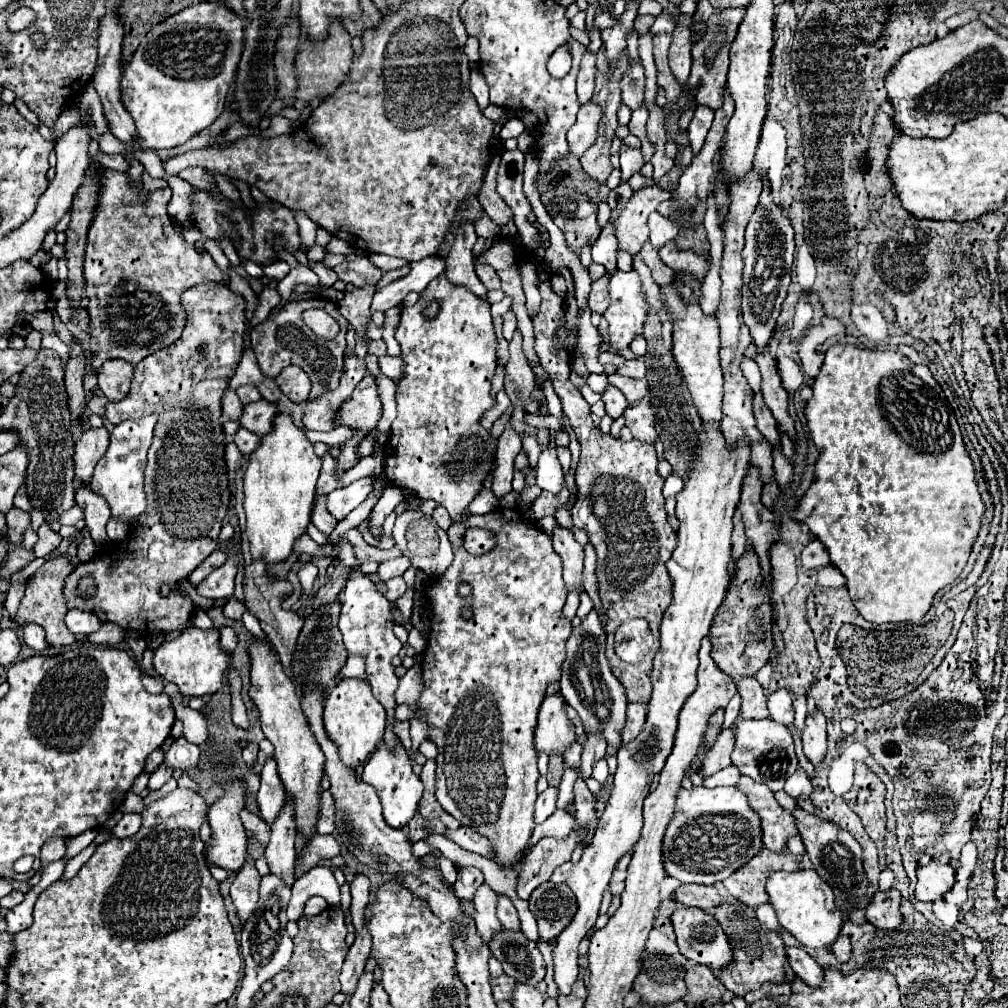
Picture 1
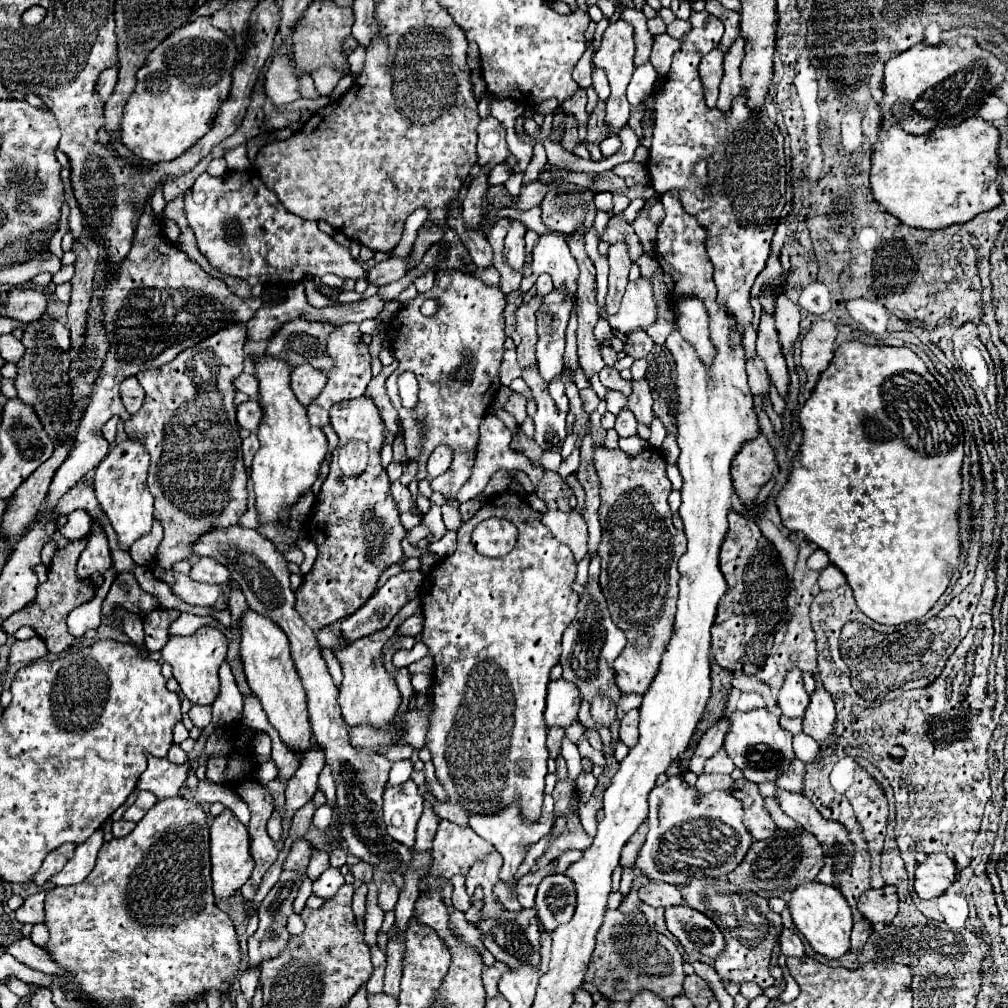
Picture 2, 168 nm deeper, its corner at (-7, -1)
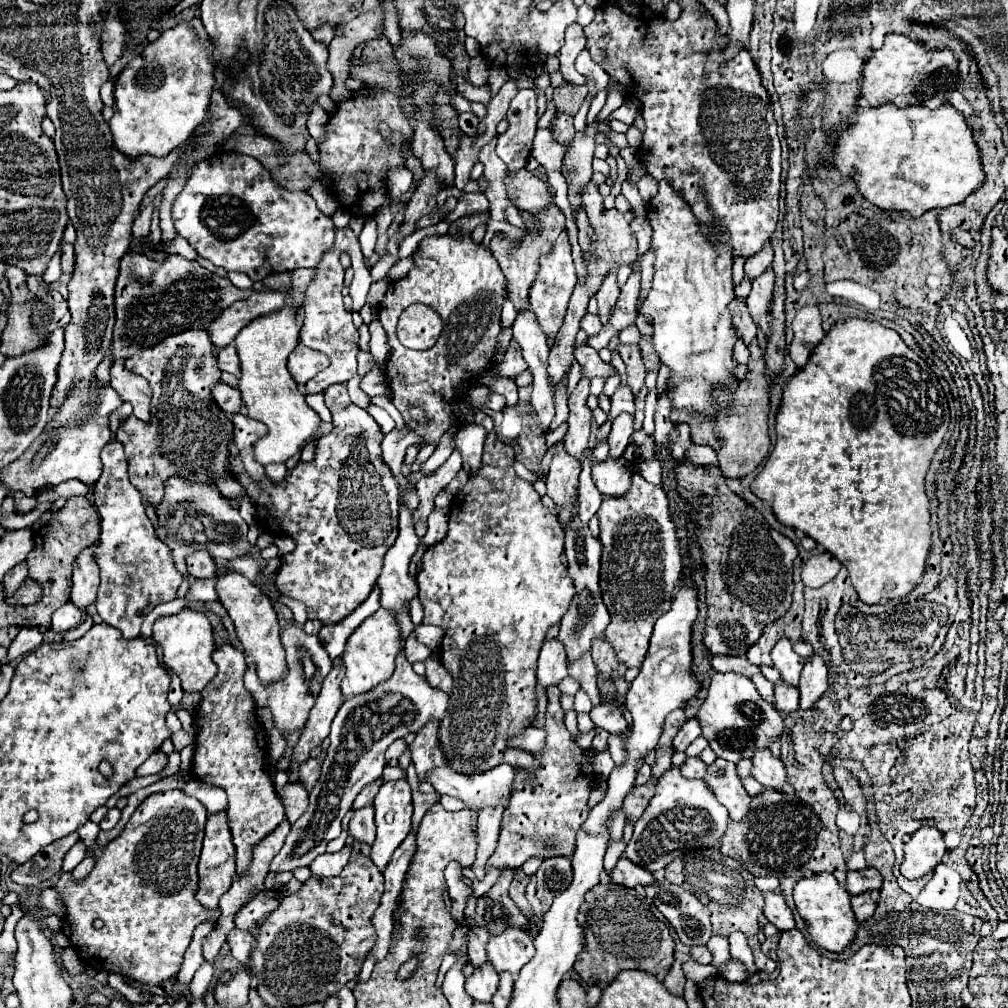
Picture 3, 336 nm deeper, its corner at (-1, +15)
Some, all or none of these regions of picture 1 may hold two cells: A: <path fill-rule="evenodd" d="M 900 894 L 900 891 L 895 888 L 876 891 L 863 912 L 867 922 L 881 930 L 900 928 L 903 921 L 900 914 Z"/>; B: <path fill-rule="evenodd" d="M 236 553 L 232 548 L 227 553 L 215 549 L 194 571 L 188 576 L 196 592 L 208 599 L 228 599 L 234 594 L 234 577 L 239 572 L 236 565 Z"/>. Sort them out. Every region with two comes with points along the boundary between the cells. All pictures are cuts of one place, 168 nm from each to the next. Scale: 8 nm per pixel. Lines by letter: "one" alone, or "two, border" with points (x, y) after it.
A: one
B: two, border (227, 553), (225, 561), (195, 586)

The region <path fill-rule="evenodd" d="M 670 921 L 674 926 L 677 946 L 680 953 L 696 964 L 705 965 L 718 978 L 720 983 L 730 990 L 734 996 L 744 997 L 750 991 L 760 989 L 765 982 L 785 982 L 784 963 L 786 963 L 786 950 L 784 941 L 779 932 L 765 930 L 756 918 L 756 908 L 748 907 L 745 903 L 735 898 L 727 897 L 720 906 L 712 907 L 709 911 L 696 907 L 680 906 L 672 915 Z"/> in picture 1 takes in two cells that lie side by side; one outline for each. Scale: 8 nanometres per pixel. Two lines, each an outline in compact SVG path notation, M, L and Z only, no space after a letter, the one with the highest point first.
M727 897L720 906L712 907L709 913L722 926L733 951L732 961L715 974L726 990L730 990L734 996L744 997L746 993L760 989L765 982L785 982L784 963L787 960L784 941L779 932L765 930L761 926L756 918L756 908Z
M680 906L672 915L670 921L674 926L676 934L677 946L680 953L690 961L695 961L696 964L705 965L712 972L717 974L723 967L727 967L732 961L733 951L731 943L728 941L727 935L724 934L722 926L716 919L710 915L709 911L698 909L696 907Z

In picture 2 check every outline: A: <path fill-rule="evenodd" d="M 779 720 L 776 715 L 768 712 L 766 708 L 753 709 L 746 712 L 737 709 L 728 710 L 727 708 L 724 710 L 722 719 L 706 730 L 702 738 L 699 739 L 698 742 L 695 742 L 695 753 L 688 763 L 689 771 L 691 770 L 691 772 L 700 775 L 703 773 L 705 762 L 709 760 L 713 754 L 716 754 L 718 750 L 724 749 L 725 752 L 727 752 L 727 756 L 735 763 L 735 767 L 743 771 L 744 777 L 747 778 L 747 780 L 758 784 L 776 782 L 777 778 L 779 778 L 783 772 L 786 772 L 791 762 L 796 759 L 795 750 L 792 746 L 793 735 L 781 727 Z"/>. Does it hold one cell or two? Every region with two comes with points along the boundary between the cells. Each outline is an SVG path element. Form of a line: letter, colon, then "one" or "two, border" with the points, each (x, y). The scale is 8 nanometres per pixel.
A: two, border (723, 717), (729, 720), (728, 730), (724, 736), (724, 748)

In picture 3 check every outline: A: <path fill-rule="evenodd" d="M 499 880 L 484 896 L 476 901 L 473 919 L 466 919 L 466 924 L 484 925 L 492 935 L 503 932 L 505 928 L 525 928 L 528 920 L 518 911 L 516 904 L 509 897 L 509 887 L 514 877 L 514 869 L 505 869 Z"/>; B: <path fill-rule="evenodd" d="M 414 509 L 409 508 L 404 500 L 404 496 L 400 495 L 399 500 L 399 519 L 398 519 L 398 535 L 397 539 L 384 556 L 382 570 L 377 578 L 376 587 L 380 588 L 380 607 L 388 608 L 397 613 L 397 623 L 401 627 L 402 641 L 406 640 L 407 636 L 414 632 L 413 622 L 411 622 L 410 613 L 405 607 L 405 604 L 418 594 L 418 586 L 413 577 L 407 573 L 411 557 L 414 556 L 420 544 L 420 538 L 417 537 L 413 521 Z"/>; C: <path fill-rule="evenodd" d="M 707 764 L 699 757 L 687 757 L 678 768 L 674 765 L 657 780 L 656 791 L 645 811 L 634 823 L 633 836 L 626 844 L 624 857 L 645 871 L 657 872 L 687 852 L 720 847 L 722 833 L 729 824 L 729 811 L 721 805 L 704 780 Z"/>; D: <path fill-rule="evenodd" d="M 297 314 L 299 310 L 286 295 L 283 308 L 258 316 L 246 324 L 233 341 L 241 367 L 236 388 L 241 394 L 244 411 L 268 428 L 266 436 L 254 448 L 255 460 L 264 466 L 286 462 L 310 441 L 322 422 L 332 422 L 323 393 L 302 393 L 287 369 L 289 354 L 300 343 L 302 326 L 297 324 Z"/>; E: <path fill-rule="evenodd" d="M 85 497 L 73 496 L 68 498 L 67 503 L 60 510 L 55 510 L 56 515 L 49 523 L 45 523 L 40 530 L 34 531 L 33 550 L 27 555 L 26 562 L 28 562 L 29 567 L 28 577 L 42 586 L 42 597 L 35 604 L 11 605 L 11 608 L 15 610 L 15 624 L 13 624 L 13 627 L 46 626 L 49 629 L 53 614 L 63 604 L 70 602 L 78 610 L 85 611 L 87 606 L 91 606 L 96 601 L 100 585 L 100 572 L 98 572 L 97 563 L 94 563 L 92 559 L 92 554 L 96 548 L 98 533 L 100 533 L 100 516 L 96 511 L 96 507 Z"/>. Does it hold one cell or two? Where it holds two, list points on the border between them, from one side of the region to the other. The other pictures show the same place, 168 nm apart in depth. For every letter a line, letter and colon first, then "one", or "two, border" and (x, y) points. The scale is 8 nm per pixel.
A: one
B: one
C: two, border (679, 768), (678, 770), (686, 778), (701, 779)
D: two, border (306, 395), (306, 403), (322, 421)
E: two, border (95, 545), (85, 547), (74, 560), (71, 571), (69, 601)

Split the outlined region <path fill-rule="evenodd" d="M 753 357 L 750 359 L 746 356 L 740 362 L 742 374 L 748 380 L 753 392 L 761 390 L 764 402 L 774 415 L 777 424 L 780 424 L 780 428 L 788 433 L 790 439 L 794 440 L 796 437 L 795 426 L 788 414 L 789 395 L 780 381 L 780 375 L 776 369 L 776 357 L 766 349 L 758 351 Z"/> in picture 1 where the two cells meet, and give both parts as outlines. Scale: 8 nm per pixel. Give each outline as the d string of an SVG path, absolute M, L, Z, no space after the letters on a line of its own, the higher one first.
M766 349L758 351L753 357L761 373L761 393L764 402L774 415L777 424L780 424L780 428L788 433L790 439L794 440L796 437L795 426L788 414L789 395L780 381L780 375L776 369L776 357Z
M746 356L743 358L742 362L740 362L740 368L742 374L744 374L744 377L748 380L748 384L750 385L750 388L752 388L753 392L761 390L761 373L757 363Z

